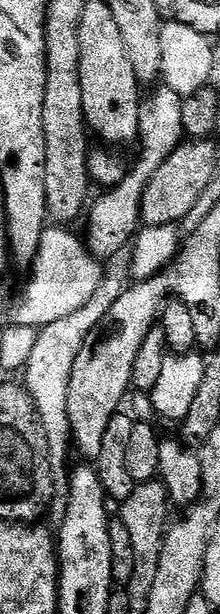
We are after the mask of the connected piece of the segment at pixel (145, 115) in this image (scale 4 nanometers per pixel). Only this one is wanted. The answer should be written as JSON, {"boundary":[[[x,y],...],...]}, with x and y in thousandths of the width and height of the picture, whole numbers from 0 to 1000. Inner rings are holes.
{"boundary":[[[723,142],[709,156],[677,164],[650,164],[632,179],[627,238],[645,244],[627,254],[618,270],[577,279],[573,288],[541,301],[486,308],[436,332],[414,334],[400,345],[400,388],[391,399],[409,412],[450,423],[509,422],[532,410],[586,399],[586,394],[623,383],[645,357],[641,329],[655,324],[664,306],[691,295],[709,280],[736,274],[736,267],[832,236],[845,217],[823,199],[832,179],[832,158],[782,145]]]}

